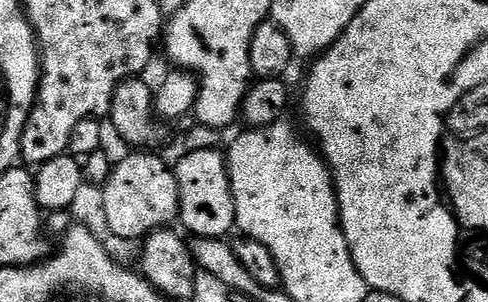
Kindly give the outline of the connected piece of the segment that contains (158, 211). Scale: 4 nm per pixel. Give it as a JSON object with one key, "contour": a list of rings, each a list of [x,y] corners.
{"contour":[[[133,151],[130,157],[125,157],[121,162],[117,161],[112,166],[109,180],[103,185],[105,199],[105,214],[107,215],[107,226],[109,226],[114,238],[122,237],[125,241],[144,239],[156,229],[164,229],[172,226],[178,220],[181,211],[181,200],[179,199],[179,187],[177,177],[172,168],[161,157],[156,157],[153,151]]]}

